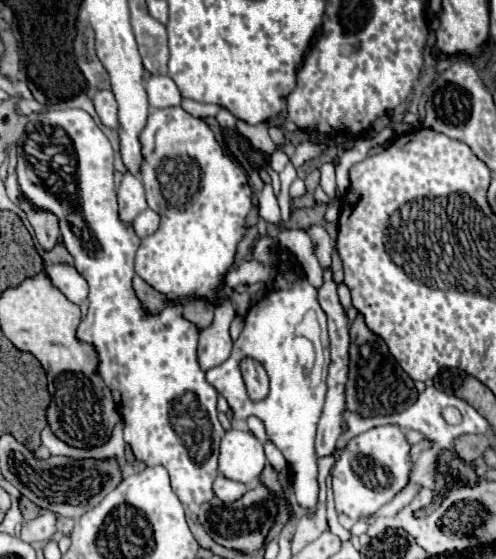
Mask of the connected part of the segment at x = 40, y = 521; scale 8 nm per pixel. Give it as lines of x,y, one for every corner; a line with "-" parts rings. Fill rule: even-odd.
44,513
32,521
26,521
22,531
20,531
20,539
26,543
36,543
36,541
48,541
54,533
56,533
56,513

